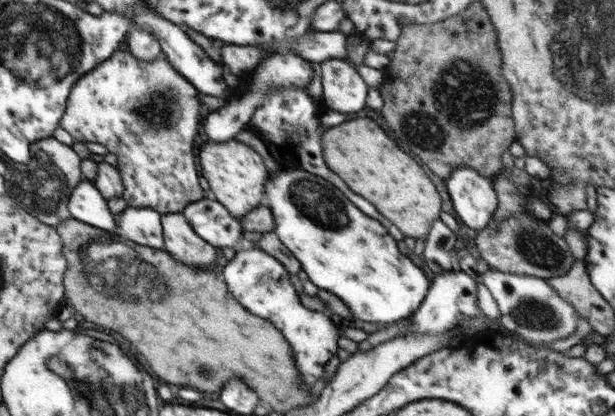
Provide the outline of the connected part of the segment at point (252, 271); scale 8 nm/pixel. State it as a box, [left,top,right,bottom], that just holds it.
[223,245,342,385]

